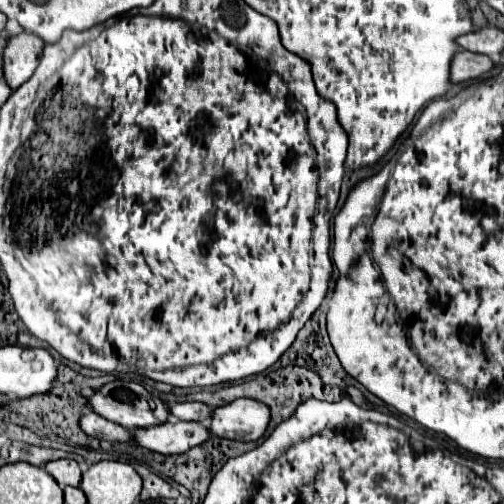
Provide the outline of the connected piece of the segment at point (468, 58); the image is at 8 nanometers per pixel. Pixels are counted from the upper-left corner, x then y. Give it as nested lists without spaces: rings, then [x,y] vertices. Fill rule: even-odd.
[[[460,51],[454,59],[452,59],[452,83],[462,83],[462,81],[470,81],[470,79],[478,79],[484,73],[494,69],[494,61],[488,55],[478,55],[478,53],[470,53],[470,51]]]

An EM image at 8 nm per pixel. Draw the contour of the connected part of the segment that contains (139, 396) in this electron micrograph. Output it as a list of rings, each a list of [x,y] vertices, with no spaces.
[[[112,381],[112,383],[96,389],[90,395],[90,407],[98,415],[102,415],[102,417],[106,417],[106,419],[110,419],[110,421],[114,421],[114,423],[130,429],[130,431],[142,429],[142,427],[160,425],[160,423],[166,423],[170,419],[168,405],[162,399],[152,397],[142,385],[138,385],[134,381]]]

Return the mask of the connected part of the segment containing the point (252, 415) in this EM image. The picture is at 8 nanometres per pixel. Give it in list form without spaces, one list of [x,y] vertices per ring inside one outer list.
[[[238,399],[214,409],[210,431],[234,441],[258,441],[270,423],[270,409],[254,399]]]

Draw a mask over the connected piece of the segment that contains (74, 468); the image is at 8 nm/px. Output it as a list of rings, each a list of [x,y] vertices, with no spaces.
[[[56,459],[46,465],[46,471],[58,481],[58,485],[64,487],[80,487],[80,467],[74,459]]]

